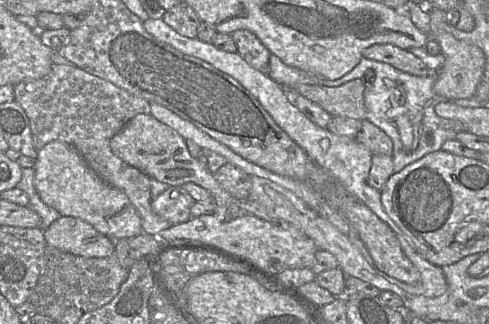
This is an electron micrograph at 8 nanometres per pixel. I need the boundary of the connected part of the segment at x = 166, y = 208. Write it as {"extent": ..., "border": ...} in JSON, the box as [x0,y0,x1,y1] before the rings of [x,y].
{"extent":[151,186,195,225],"border":[[[170,186],[151,202],[154,214],[172,225],[187,222],[192,218],[191,207],[195,200],[182,186]]]}

